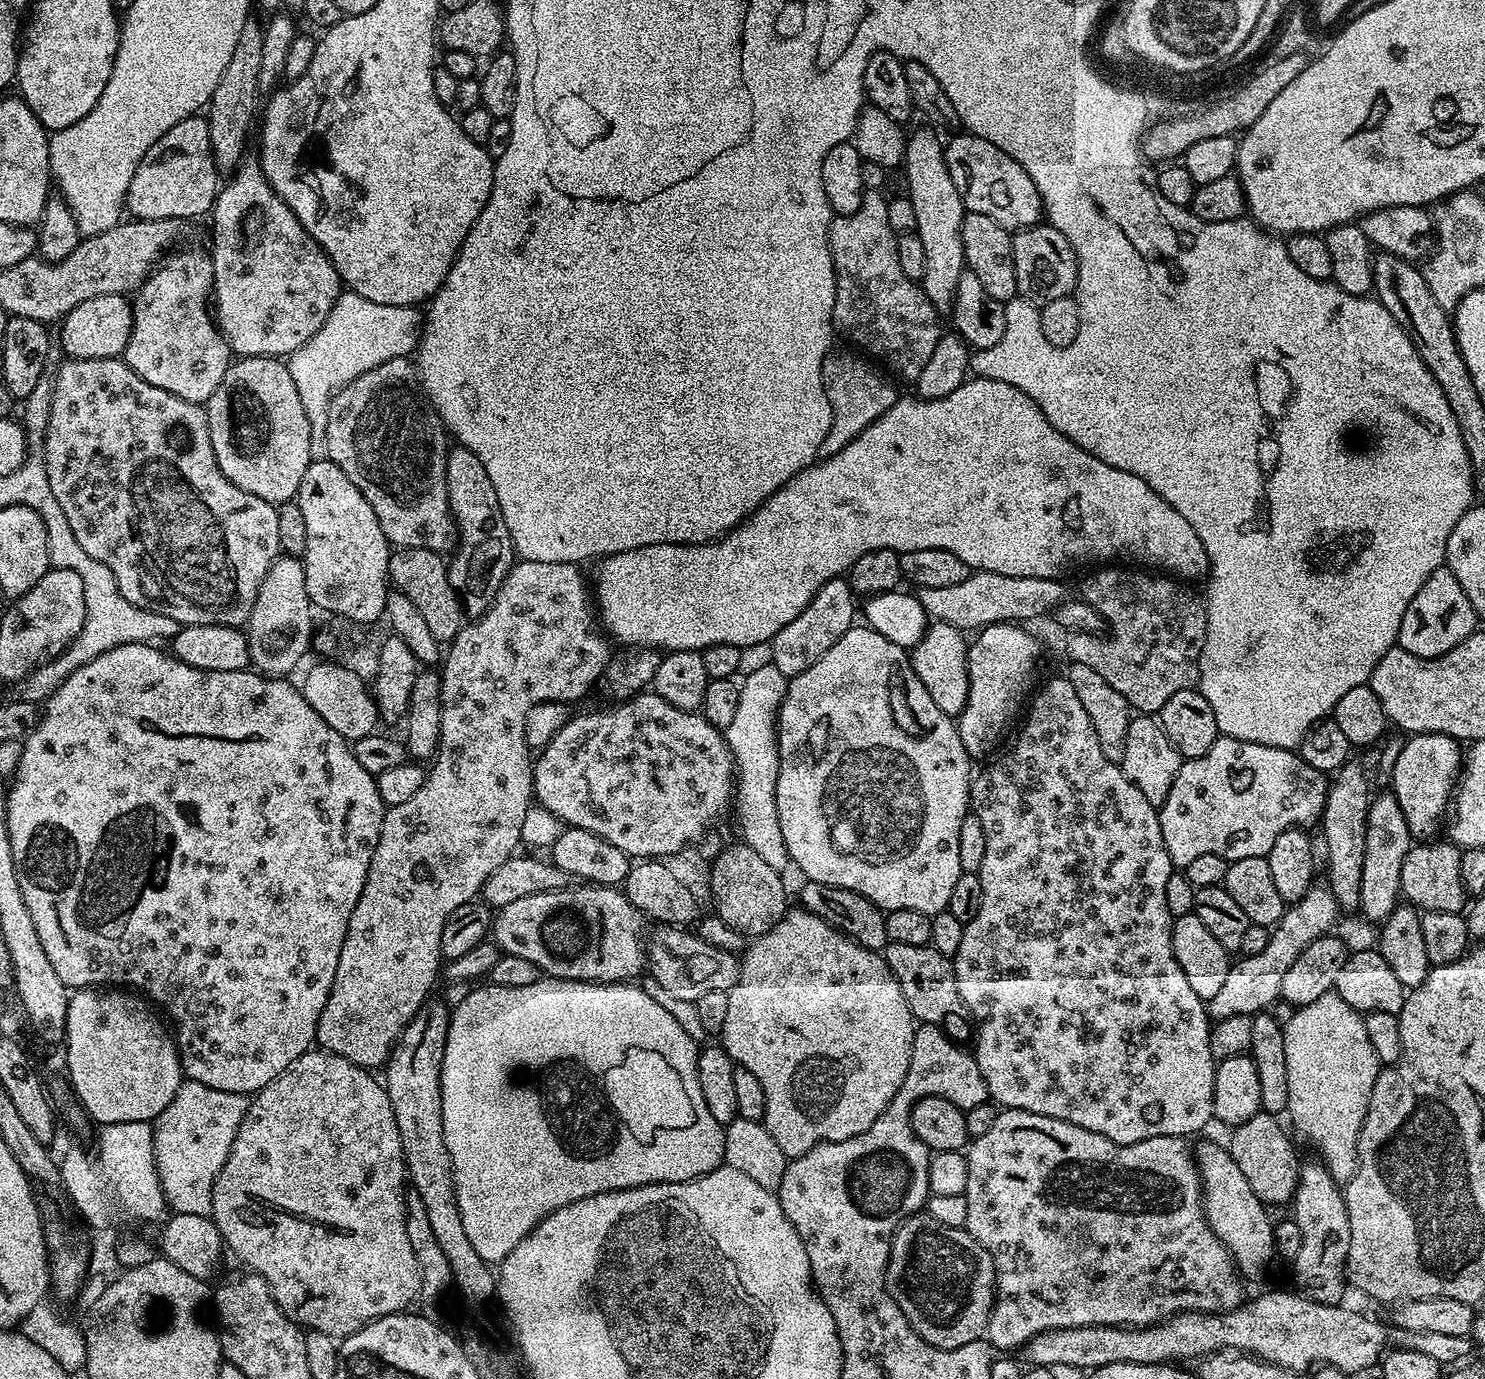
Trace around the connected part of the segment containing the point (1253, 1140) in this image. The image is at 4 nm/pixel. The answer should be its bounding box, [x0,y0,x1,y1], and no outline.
[1227,1110,1298,1205]

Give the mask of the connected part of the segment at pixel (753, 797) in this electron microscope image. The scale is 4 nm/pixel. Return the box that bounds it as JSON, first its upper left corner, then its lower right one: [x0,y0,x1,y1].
[726,663,790,873]

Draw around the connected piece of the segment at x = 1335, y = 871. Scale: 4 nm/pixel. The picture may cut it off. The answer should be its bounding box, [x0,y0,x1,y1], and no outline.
[1324,762,1370,913]

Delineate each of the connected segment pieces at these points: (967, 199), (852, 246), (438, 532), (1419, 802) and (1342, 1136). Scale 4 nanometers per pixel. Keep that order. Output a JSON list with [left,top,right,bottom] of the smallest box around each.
[[944,132,1044,231],[828,192,942,382],[326,358,458,554],[1390,734,1462,838],[1283,991,1382,1182]]

